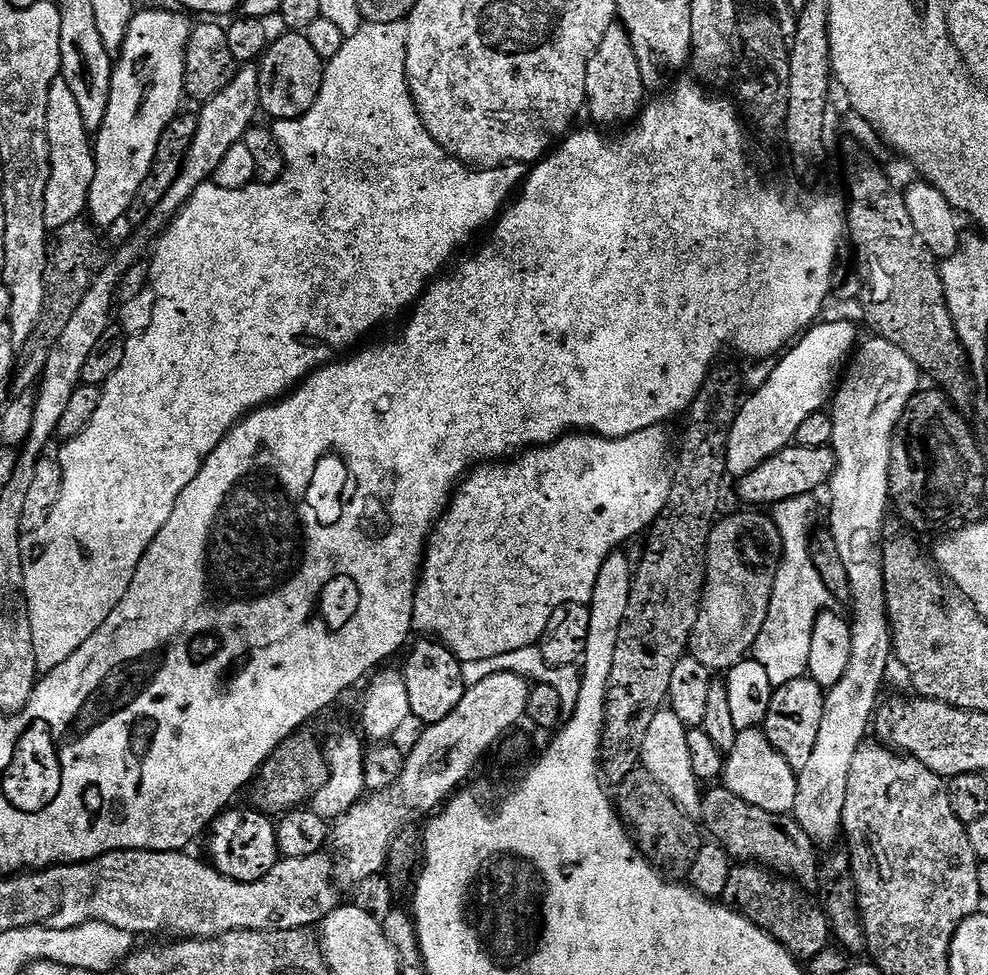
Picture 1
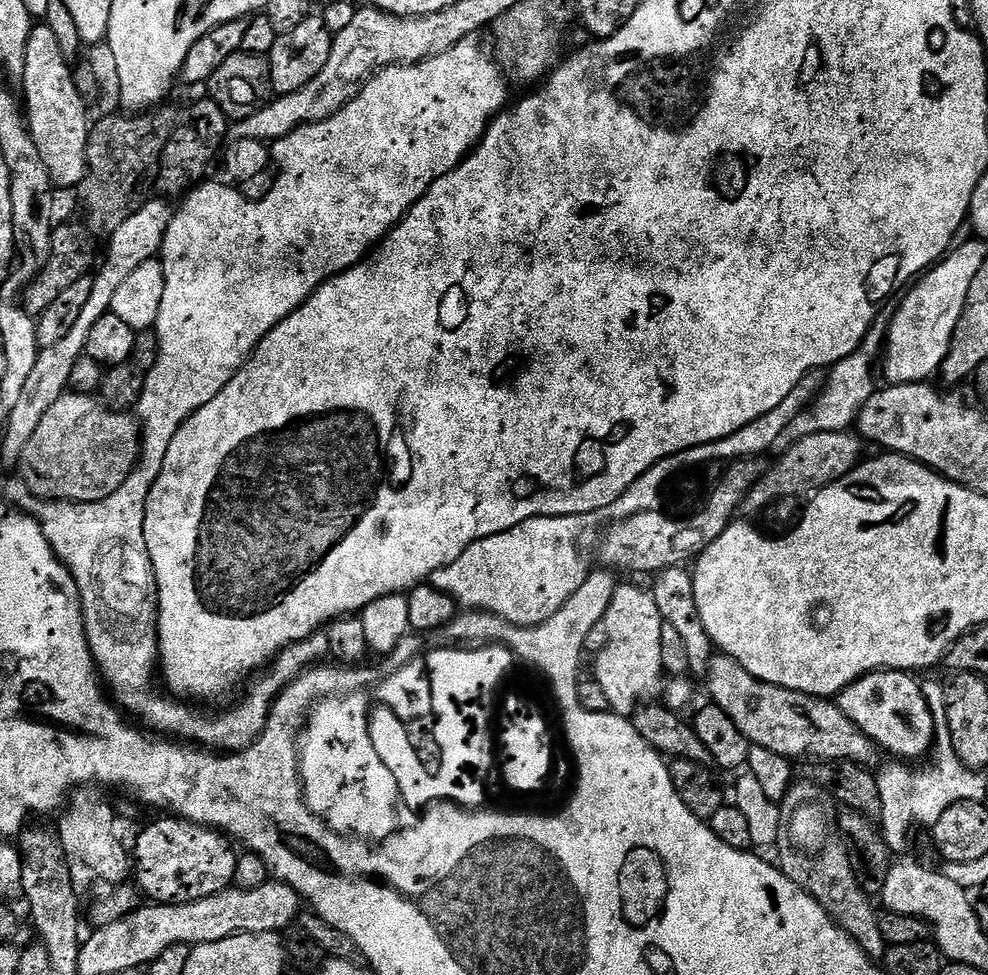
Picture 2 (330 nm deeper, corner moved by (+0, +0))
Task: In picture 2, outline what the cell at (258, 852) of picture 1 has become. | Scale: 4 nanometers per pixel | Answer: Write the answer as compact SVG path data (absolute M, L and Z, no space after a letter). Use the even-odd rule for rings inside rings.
M179 818L164 819L168 820L156 820L149 828L142 829L136 840L136 852L134 848L134 884L143 895L145 892L149 896L149 901L157 904L192 903L218 895L235 881L238 852L237 849L232 849L233 841L223 831Z

